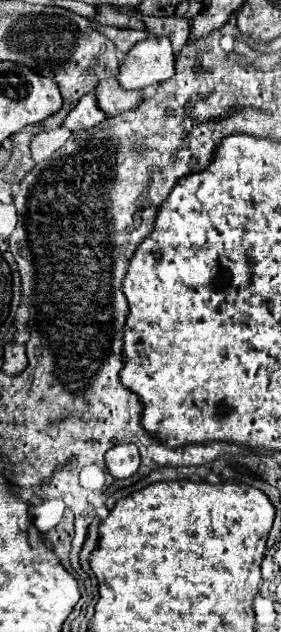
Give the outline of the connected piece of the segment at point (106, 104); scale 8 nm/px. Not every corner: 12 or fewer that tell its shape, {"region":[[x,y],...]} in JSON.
{"region":[[116,77],[100,81],[94,93],[106,115],[132,111],[142,91],[120,89]]}

